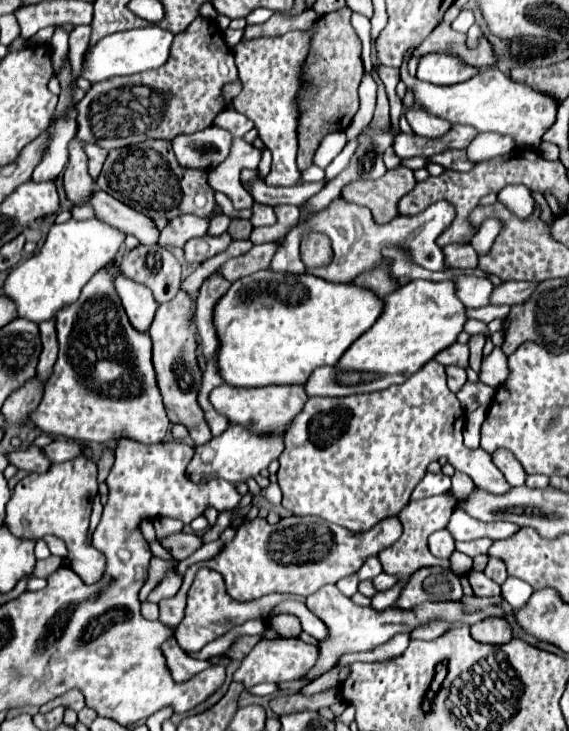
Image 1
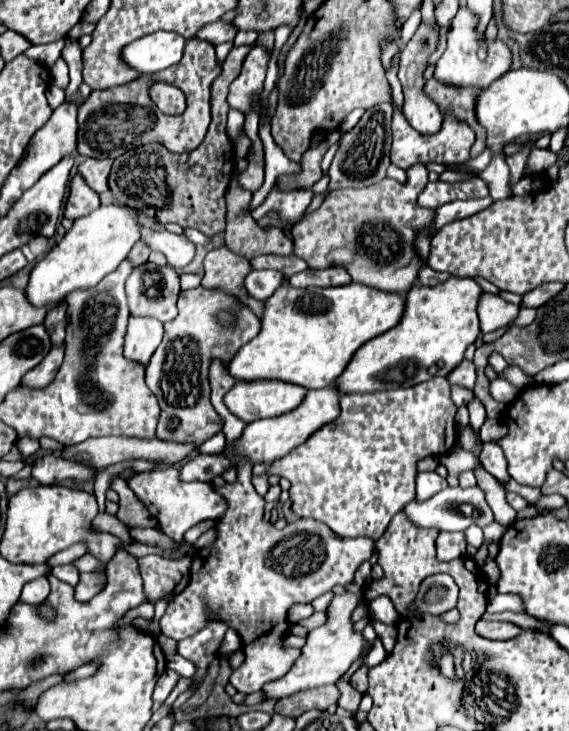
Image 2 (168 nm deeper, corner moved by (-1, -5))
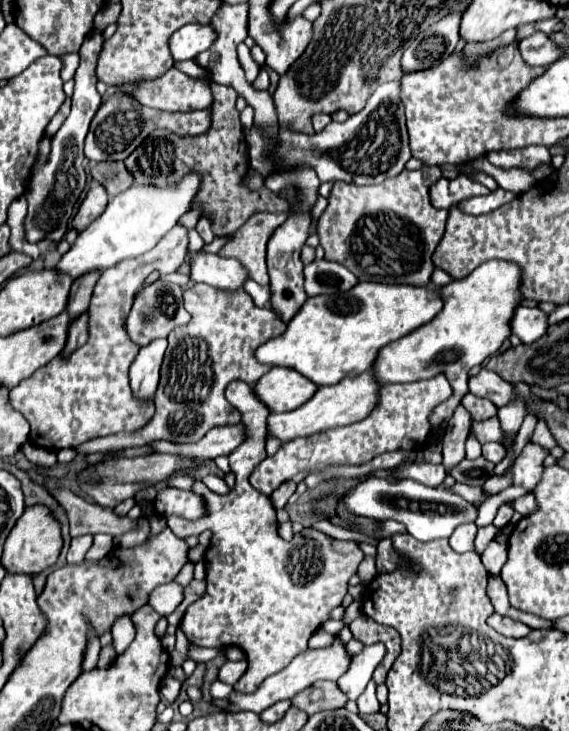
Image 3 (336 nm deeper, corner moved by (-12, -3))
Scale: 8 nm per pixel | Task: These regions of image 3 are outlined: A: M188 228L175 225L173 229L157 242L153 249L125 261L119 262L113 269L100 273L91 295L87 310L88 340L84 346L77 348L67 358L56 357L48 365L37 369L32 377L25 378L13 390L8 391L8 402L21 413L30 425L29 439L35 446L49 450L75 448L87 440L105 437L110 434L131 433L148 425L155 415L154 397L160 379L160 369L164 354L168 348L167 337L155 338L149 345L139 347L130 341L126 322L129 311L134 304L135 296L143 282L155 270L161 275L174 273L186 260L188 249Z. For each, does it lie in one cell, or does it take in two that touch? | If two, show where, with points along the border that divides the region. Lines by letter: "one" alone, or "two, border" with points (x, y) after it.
A: two, border (140, 347), (128, 368), (129, 387), (138, 399), (153, 399)

